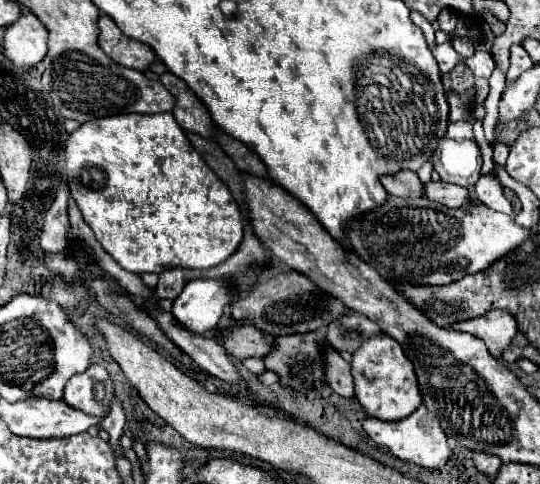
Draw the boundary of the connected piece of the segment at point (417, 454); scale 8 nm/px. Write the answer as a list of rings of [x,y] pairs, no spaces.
[[[420,406],[414,414],[410,414],[410,418],[404,418],[400,422],[382,422],[382,420],[372,420],[368,418],[364,422],[364,430],[368,434],[368,438],[372,438],[378,446],[386,446],[390,448],[390,452],[394,456],[398,456],[400,460],[410,460],[418,466],[424,468],[442,468],[446,466],[446,462],[452,456],[452,448],[446,444],[446,434],[440,426],[440,422],[436,420],[434,414],[430,414],[430,410],[426,410],[426,406]]]

